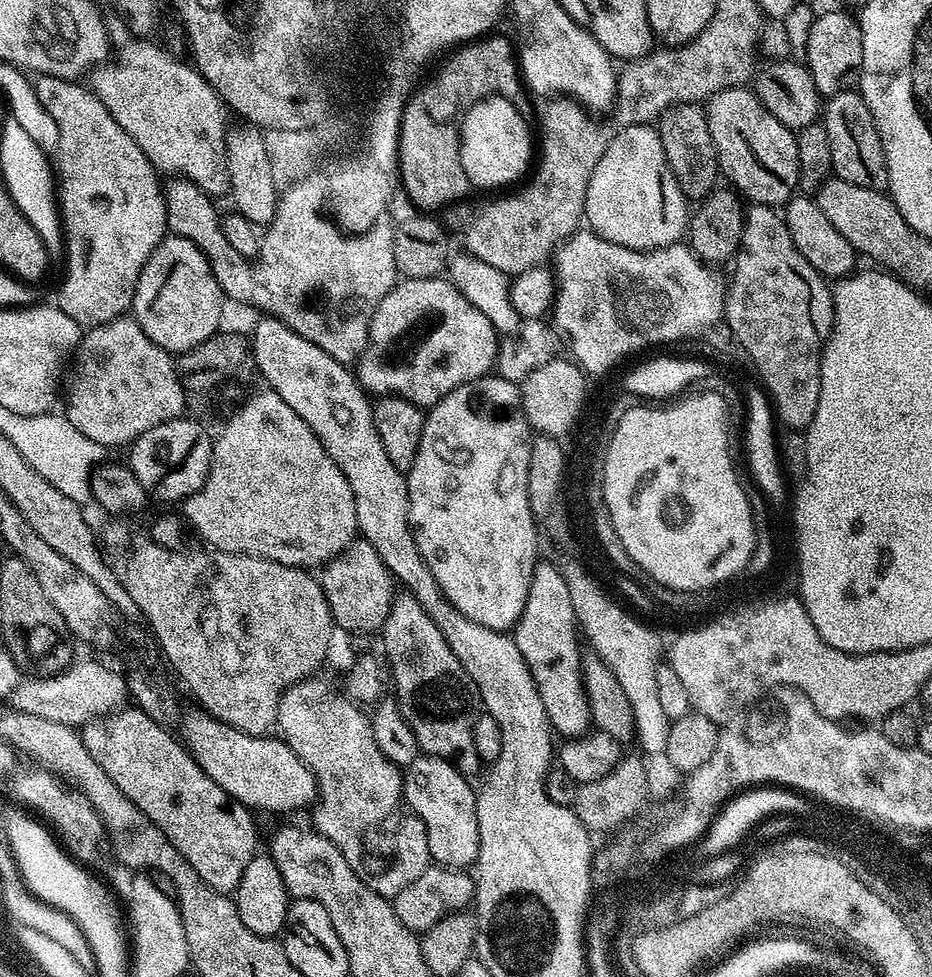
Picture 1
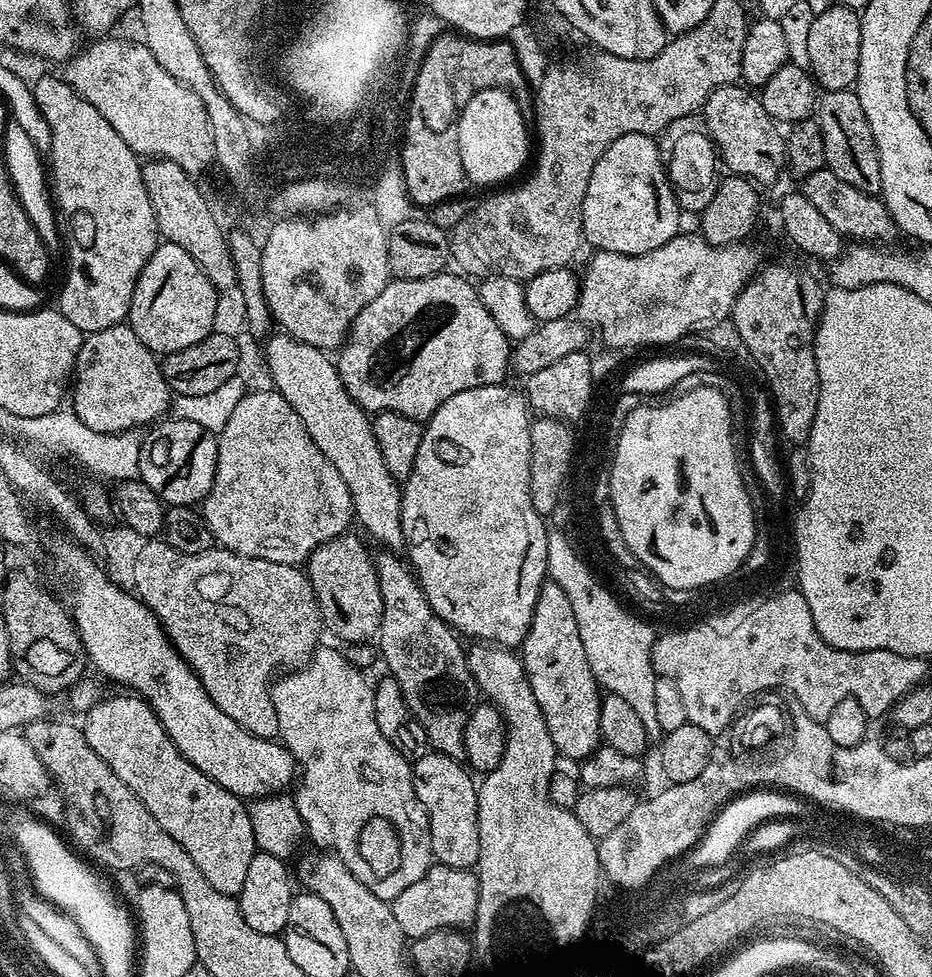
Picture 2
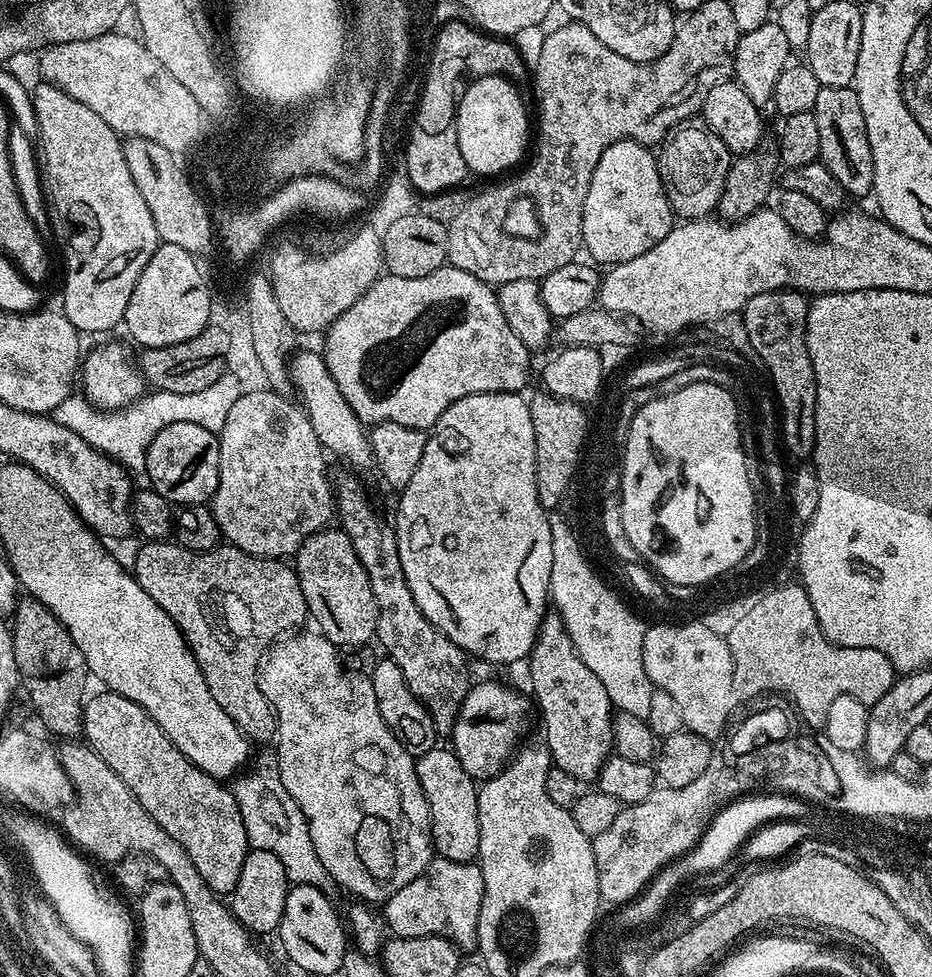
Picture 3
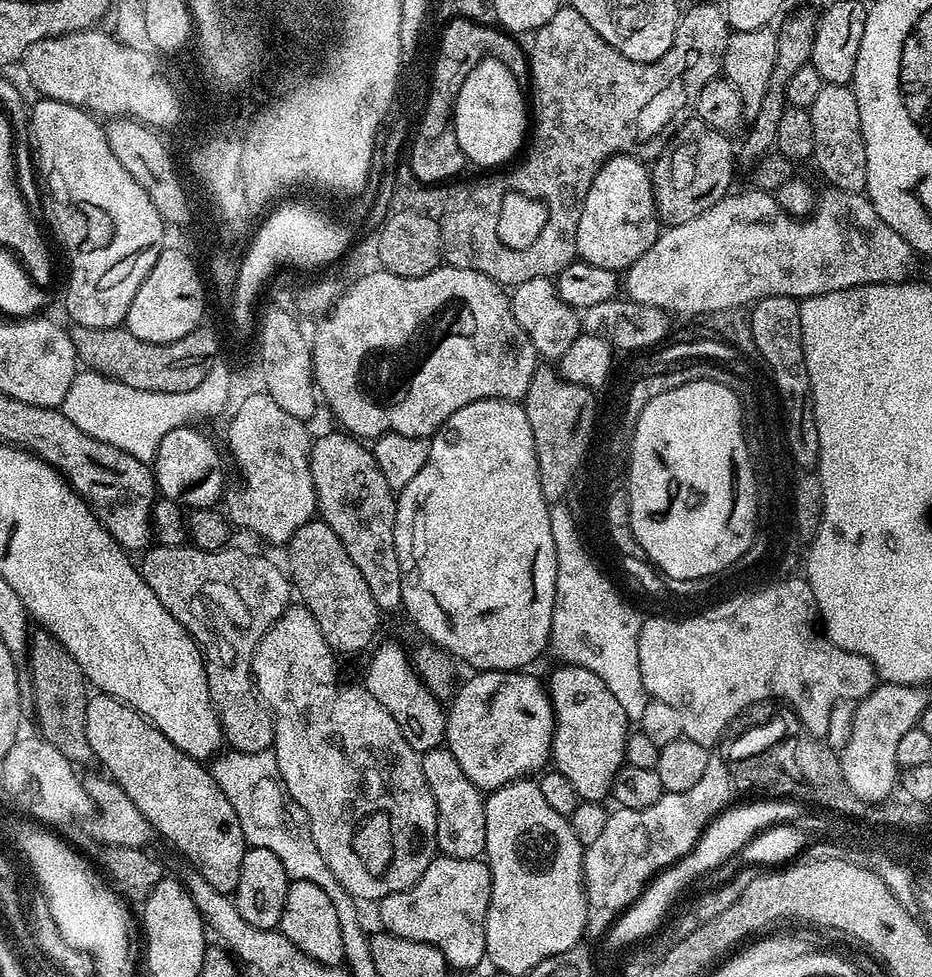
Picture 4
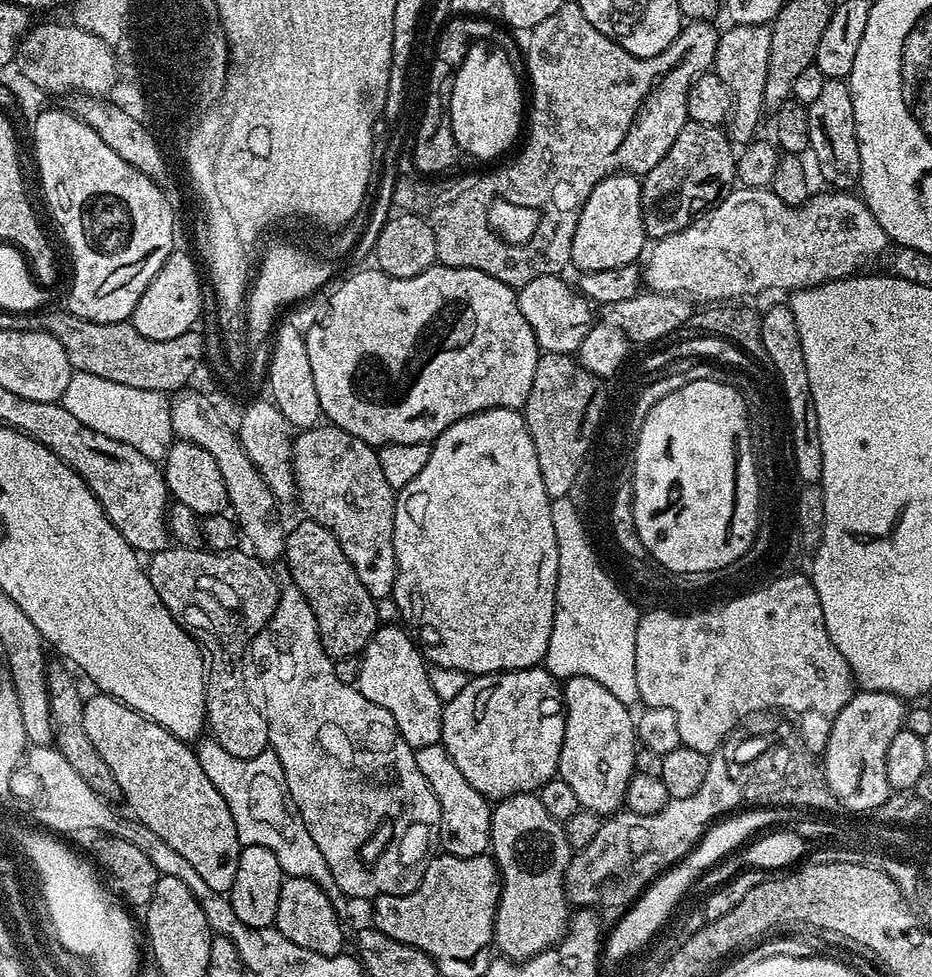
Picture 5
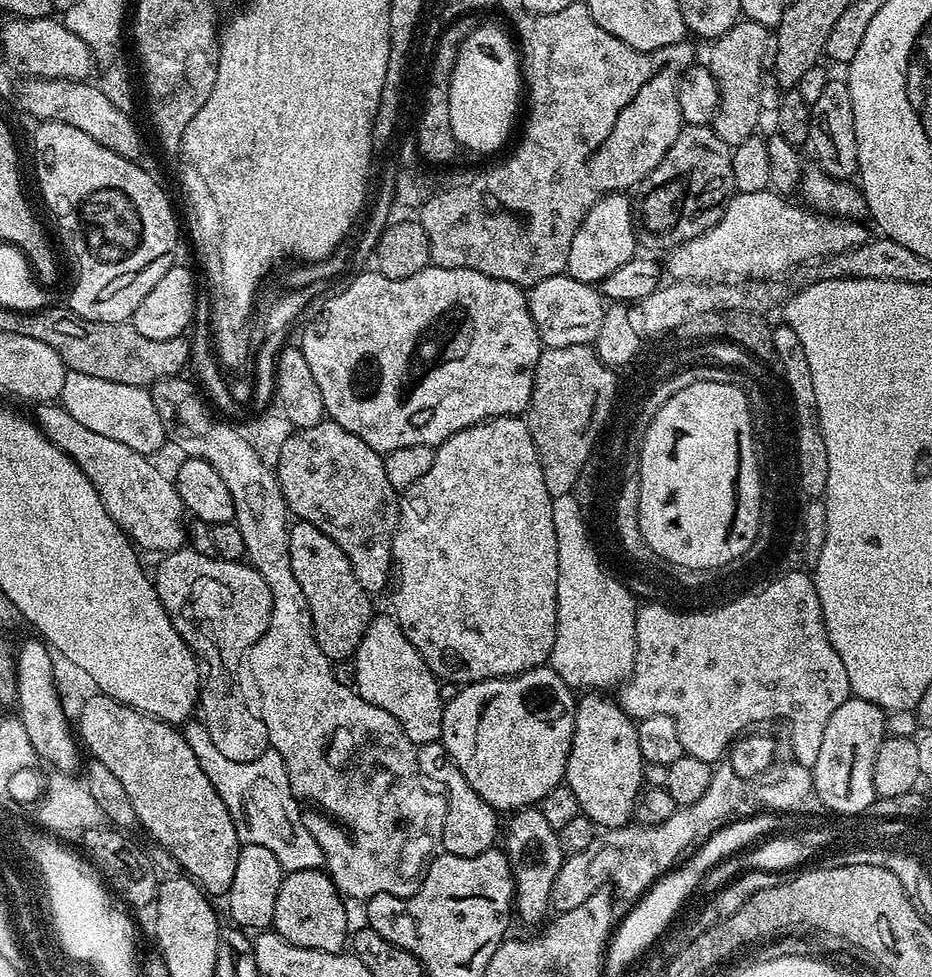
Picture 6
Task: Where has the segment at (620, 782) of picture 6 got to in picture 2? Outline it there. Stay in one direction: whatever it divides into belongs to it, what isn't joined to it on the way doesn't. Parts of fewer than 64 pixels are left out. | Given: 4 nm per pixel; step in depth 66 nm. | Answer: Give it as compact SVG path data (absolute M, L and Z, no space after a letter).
M545 579L540 587L538 602L534 606L534 618L530 622L530 630L518 655L524 661L524 673L528 675L530 690L534 690L534 699L542 710L542 718L546 722L546 730L550 730L550 738L554 738L554 746L561 757L579 762L591 752L601 747L600 739L600 698L602 689L594 678L594 670L590 670L590 662L586 658L586 650L582 650L582 638L578 638L578 622L574 622L574 610L570 607L570 598L566 598L562 586L553 580Z

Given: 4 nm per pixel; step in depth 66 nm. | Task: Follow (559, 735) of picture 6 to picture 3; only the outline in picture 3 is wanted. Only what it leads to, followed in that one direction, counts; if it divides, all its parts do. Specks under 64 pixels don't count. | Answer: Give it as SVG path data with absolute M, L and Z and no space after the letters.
M473 683L469 687L450 733L450 739L452 739L450 747L455 752L458 762L462 762L462 770L466 770L466 774L470 774L473 780L483 782L491 776L497 776L521 747L520 735L528 728L528 704L530 708L529 697L525 696L520 692L515 692L512 688L507 688L504 684Z

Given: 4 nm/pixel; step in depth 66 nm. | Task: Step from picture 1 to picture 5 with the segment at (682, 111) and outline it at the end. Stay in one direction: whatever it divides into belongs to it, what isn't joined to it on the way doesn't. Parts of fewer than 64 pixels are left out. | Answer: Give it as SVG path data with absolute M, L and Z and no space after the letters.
M691 122L685 124L678 138L674 138L674 146L666 150L662 162L658 162L654 170L643 173L640 189L645 233L653 241L661 240L664 236L680 232L701 214L707 212L725 195L726 189L736 180L736 158L737 153L734 151L732 141L717 125Z

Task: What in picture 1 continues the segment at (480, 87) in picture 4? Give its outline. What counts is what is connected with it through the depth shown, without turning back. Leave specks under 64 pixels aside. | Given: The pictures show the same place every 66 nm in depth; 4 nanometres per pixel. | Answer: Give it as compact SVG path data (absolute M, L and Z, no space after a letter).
M488 96L477 100L464 113L458 127L462 170L466 170L466 178L473 189L500 188L514 183L524 171L529 171L534 160L534 132L532 136L529 121L522 118L519 107L509 97Z

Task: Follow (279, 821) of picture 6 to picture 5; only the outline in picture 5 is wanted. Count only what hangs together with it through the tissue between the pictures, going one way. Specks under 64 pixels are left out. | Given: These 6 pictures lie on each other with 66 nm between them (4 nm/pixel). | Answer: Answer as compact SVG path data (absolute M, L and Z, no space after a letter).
M211 738L201 739L194 751L202 770L206 770L206 778L210 778L218 794L226 798L241 845L266 846L266 850L278 858L278 866L282 866L285 877L304 876L318 885L332 904L343 905L346 900L344 891L338 882L334 882L334 874L330 874L322 850L318 850L314 838L310 838L300 808L292 801L284 785L284 771L278 754L269 750L254 758L234 758L234 754L226 754L219 742Z

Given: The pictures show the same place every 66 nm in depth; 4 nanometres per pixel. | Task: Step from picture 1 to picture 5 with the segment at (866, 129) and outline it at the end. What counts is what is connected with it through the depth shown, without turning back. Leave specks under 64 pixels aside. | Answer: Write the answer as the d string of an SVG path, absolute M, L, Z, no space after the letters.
M825 79L822 91L814 102L806 105L810 122L810 156L816 159L816 168L825 185L836 190L852 190L860 183L862 162L858 154L858 134L854 122L854 102L844 80Z

